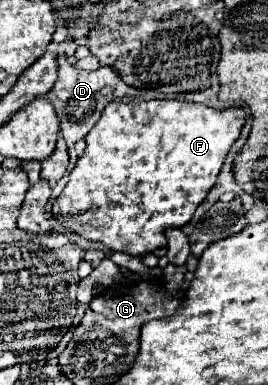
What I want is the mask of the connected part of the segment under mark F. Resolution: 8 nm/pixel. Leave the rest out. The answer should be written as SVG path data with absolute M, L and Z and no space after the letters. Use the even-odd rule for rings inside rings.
M134 97L128 103L108 103L98 123L86 135L86 151L72 169L66 187L54 199L52 215L66 229L86 239L102 241L112 251L142 257L158 247L166 247L164 229L182 227L192 219L196 207L216 183L244 121L246 113L242 107L212 109L190 101L144 101L140 97Z

